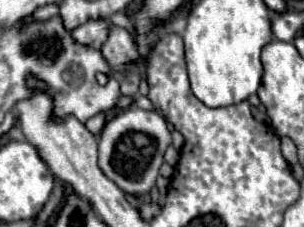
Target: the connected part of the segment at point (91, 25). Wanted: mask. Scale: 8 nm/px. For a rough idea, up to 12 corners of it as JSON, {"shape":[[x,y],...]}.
{"shape":[[88,19],[74,29],[78,43],[100,49],[108,39],[108,19]]}

